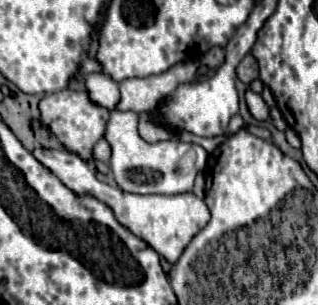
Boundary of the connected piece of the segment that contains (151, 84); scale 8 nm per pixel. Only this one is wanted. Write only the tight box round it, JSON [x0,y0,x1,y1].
[117,61,199,111]

